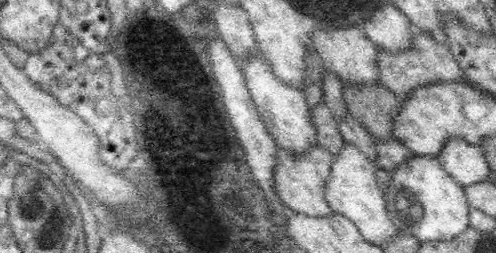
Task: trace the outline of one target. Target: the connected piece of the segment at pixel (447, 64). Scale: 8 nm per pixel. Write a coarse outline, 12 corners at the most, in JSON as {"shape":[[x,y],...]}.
{"shape":[[411,27],[407,53],[377,51],[381,83],[399,101],[469,79],[433,35]]}

